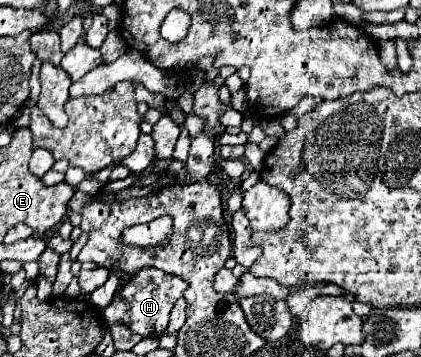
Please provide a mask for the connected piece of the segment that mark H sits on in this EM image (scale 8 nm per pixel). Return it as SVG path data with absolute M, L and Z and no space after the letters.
M142 268L114 300L104 308L102 318L108 326L116 322L128 322L128 326L140 334L142 338L160 338L166 336L166 328L170 322L170 310L174 302L184 294L188 284L174 274L166 274L158 268Z

